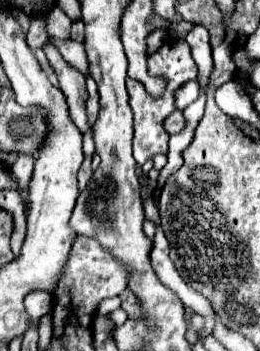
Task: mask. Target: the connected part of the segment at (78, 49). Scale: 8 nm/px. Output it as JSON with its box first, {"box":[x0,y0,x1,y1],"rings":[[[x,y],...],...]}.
{"box":[50,38,89,77],"rings":[[[50,38],[50,42],[58,48],[58,52],[72,62],[74,68],[78,68],[80,72],[86,77],[89,73],[89,64],[84,54],[84,44],[76,42],[76,40],[58,40],[58,38]]]}

